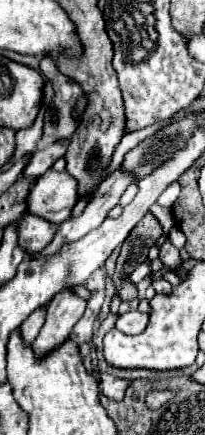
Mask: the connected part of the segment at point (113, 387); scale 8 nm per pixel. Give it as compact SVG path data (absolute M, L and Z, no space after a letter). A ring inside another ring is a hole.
M103 373L100 375L99 388L101 393L104 393L108 399L114 399L114 401L122 401L124 399L124 393L126 389L130 387L130 379L120 379L120 377L114 377L110 374Z

